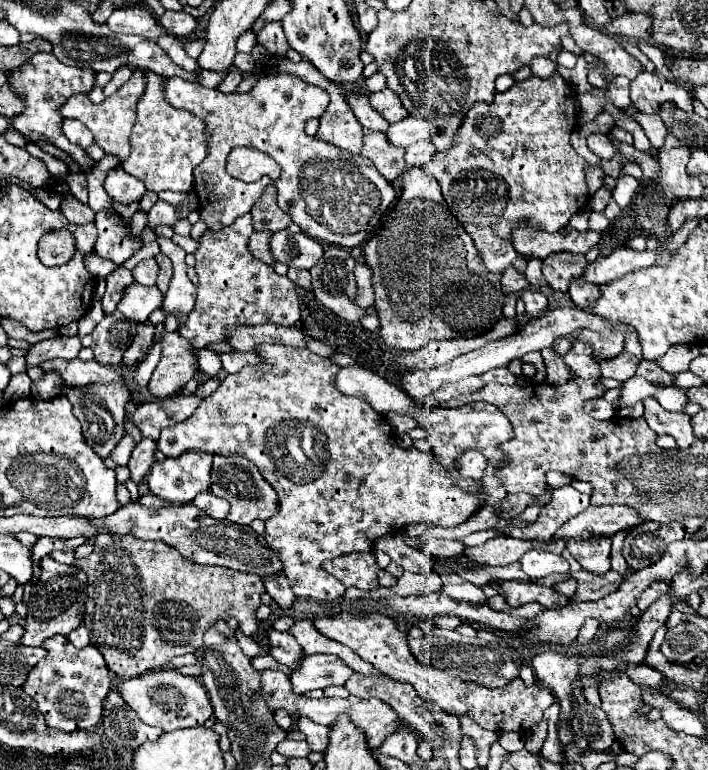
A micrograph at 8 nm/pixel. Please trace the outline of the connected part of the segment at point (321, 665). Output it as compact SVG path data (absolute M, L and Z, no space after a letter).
M314 654L304 656L300 662L300 668L292 672L290 680L296 694L304 694L316 688L328 688L328 686L344 686L354 670L344 664L338 656L328 654Z

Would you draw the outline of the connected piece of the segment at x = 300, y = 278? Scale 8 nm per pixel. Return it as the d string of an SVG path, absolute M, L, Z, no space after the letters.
M290 268L290 270L288 270L288 278L290 278L296 286L300 286L300 288L304 288L304 290L312 290L312 284L310 284L310 272L308 272L308 270L296 270L296 268Z

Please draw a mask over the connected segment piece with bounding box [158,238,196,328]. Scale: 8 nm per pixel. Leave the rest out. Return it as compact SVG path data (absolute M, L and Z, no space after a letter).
M158 238L158 244L162 252L172 260L172 266L174 266L174 276L164 296L162 310L166 314L176 314L176 324L180 328L180 324L184 324L184 316L188 316L188 312L192 312L194 308L196 286L186 276L186 262L184 262L186 252L168 238Z

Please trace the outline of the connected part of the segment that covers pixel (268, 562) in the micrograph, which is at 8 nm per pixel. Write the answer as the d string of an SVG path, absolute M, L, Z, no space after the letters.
M138 502L122 506L118 512L92 520L96 528L102 532L114 532L114 534L134 534L142 540L162 540L176 548L184 558L194 560L204 566L222 566L232 568L238 572L252 572L258 576L276 576L282 572L280 556L268 548L266 536L256 534L250 526L232 524L230 520L214 520L202 510L198 510L194 504L182 504L182 506L166 506L166 508L144 508Z

